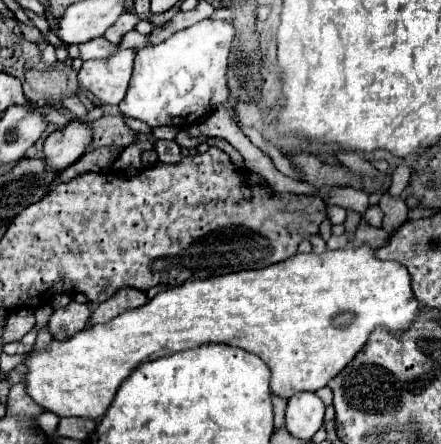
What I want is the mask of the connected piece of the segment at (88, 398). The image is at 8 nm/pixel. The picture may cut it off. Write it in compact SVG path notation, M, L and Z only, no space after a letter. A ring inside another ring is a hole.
M360 246L360 248L344 248L344 250L326 250L324 254L296 254L292 258L288 258L286 262L278 262L272 264L268 268L260 268L260 270L244 270L244 272L234 272L234 274L224 274L224 276L216 276L216 278L198 278L198 280L188 280L180 286L172 286L160 294L156 294L150 302L146 302L144 306L136 308L136 310L126 310L124 314L112 318L112 322L106 324L96 324L96 326L86 326L82 332L78 332L76 336L70 336L66 340L52 340L50 348L32 348L26 356L26 360L22 362L26 366L26 376L24 376L24 386L26 386L26 394L44 410L54 412L56 416L74 416L74 418L90 418L90 420L98 420L100 416L104 416L104 412L108 410L116 390L120 388L120 384L128 378L128 374L132 374L140 364L148 362L148 360L156 360L162 356L168 356L172 352L182 352L182 350L190 350L202 344L210 344L210 342L218 342L218 344L228 344L228 346L236 346L236 348L244 348L246 352L256 354L258 358L264 360L264 364L270 368L270 392L274 396L280 398L292 398L298 392L316 392L318 388L324 388L364 346L364 342L368 340L370 332L376 326L388 328L392 332L402 332L408 330L408 326L412 324L412 320L420 314L420 304L412 294L410 288L410 274L408 270L392 260L378 260L374 256L374 250L370 246Z

